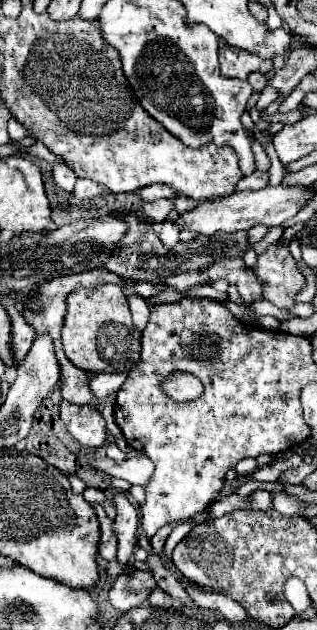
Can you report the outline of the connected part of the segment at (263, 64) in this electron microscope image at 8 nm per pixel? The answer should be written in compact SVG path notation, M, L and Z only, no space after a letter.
M221 47L219 51L219 63L221 63L221 75L223 77L235 77L241 81L247 81L247 77L253 71L267 73L271 69L271 61L259 59L257 55L251 55L247 51L235 49L235 47Z

